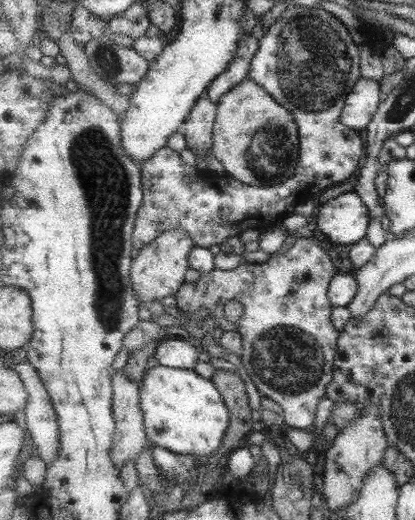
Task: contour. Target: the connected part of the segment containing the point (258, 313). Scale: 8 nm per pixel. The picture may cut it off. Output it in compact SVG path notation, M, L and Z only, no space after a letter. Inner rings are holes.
M316 236L309 239L302 237L300 239L288 241L281 250L270 255L268 262L260 263L260 268L262 268L264 272L256 272L256 263L243 262L236 270L214 269L211 273L201 274L200 278L195 283L184 283L183 287L174 295L177 302L176 306L185 316L206 309L209 315L214 317L218 322L220 328L222 328L224 332L236 330L236 332L242 334L244 342L242 363L259 393L272 399L282 407L285 417L284 426L289 425L298 429L310 430L317 417L317 407L321 403L321 400L327 396L327 385L335 380L335 359L337 350L339 349L339 341L342 339L342 334L339 332L339 329L332 324L332 311L334 311L334 306L329 299L329 286L331 285L332 279L334 279L339 272L336 269L336 265L334 266L332 259L330 259L330 256L318 246ZM230 300L238 300L242 305L242 316L236 324L228 322L226 316L224 316L224 308L226 308L226 304L228 304Z

